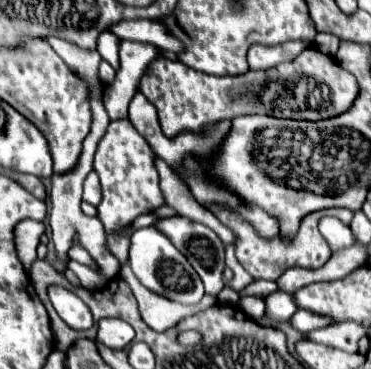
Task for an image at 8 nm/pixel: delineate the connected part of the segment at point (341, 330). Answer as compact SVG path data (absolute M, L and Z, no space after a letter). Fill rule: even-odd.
M343 322L343 324L331 324L319 330L311 330L305 334L307 340L311 342L319 342L331 348L339 348L339 350L347 350L351 348L351 322Z

